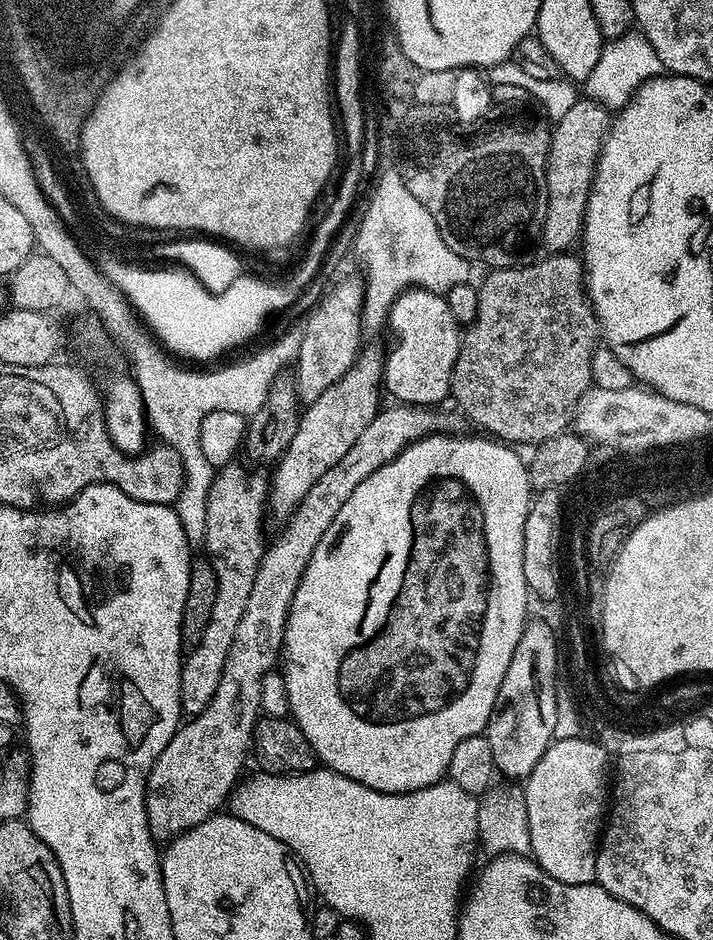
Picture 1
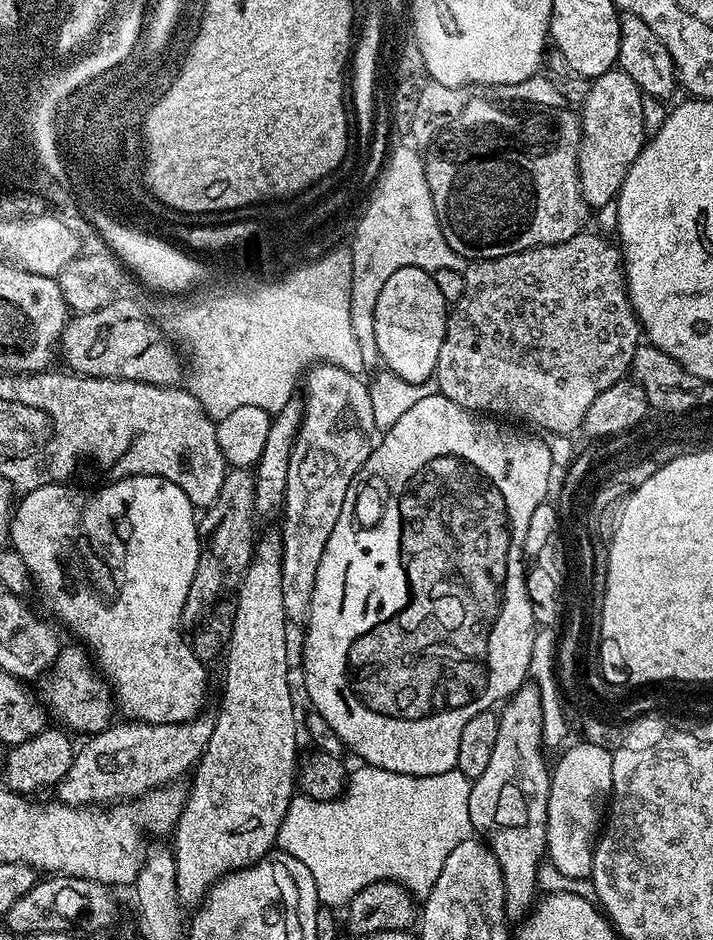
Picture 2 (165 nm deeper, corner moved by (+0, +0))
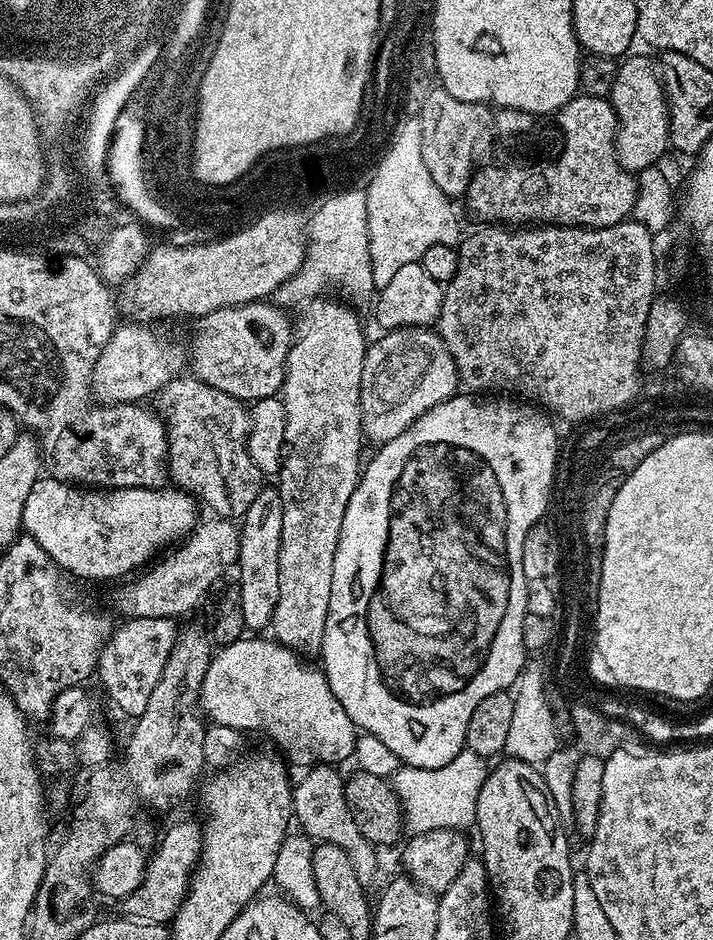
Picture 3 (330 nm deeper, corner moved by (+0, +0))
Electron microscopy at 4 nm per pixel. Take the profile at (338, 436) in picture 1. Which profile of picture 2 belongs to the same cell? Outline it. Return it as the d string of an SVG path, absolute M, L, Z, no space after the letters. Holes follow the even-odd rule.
M272 530L255 541L252 561L240 580L240 587L235 589L234 603L234 630L222 660L224 693L220 696L220 709L214 712L214 734L210 734L208 749L194 769L188 801L174 829L178 898L184 906L203 904L216 881L239 868L258 863L276 848L278 830L298 788L298 712L296 716L292 688L288 685L290 621L286 606L282 606L282 538L279 531Z

